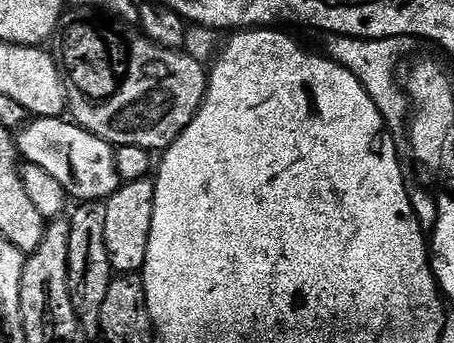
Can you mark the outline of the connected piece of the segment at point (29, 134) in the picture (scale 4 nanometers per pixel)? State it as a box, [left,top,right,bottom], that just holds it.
[17,116,119,202]

